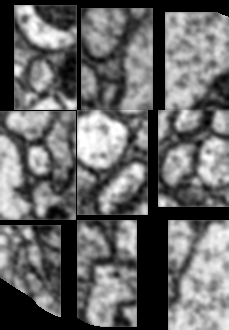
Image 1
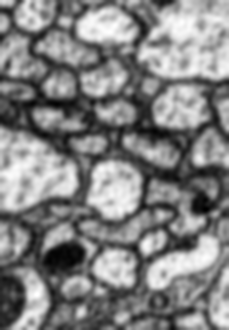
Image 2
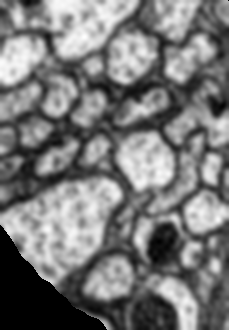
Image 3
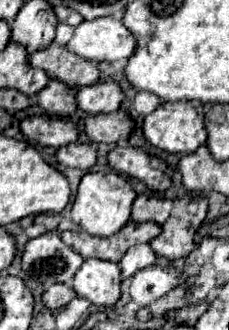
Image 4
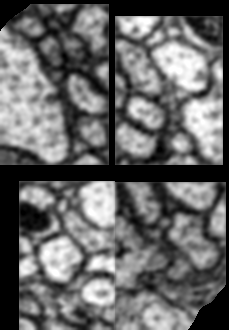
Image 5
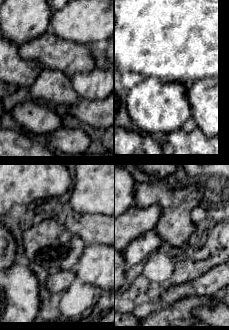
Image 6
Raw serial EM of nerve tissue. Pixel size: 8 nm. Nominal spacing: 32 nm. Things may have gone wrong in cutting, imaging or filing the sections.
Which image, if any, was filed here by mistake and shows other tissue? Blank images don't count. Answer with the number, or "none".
none

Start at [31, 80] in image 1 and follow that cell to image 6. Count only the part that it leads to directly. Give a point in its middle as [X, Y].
[58, 282]

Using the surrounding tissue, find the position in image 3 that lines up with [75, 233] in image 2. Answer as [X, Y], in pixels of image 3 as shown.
[153, 217]

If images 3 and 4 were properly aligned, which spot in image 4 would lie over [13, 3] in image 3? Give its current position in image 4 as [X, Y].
[146, 0]

